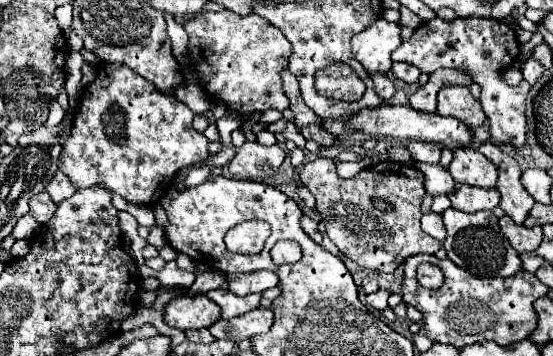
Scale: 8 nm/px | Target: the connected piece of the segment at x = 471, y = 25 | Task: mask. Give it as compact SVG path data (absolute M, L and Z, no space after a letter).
M433 18L423 22L415 34L401 42L401 46L393 52L393 60L407 62L417 66L421 72L435 72L437 68L449 66L469 72L473 82L481 87L481 106L489 122L489 134L495 142L521 148L525 144L525 96L529 92L529 84L521 84L517 88L507 86L501 80L501 70L509 68L519 54L517 36L507 22L499 22L493 18L455 18L451 22Z

